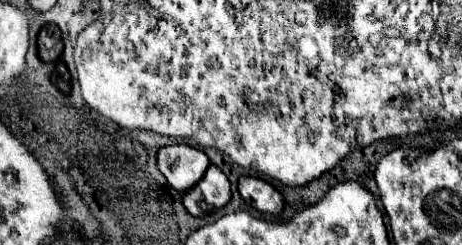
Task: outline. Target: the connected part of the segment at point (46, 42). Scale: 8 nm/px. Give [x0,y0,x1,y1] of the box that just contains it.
[38,23,64,61]

